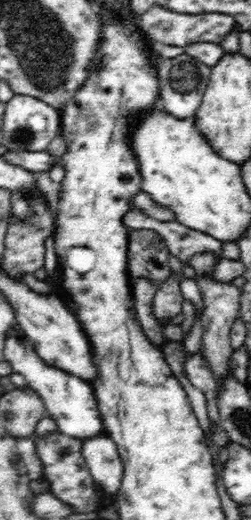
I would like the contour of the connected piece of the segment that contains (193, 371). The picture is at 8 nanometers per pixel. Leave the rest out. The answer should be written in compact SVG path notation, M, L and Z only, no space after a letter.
M201 351L192 354L185 362L185 372L190 382L200 388L207 400L207 412L212 424L219 422L219 410L217 407L217 382L213 377L212 371L205 363Z

